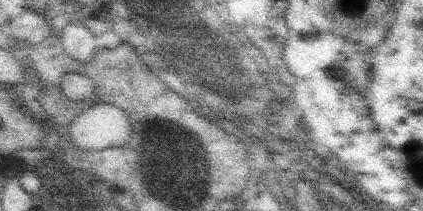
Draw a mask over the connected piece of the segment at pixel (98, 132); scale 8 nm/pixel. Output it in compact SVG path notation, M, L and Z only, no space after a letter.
M98 102L72 120L68 134L72 148L82 154L120 150L130 136L130 120L126 112L114 104Z

